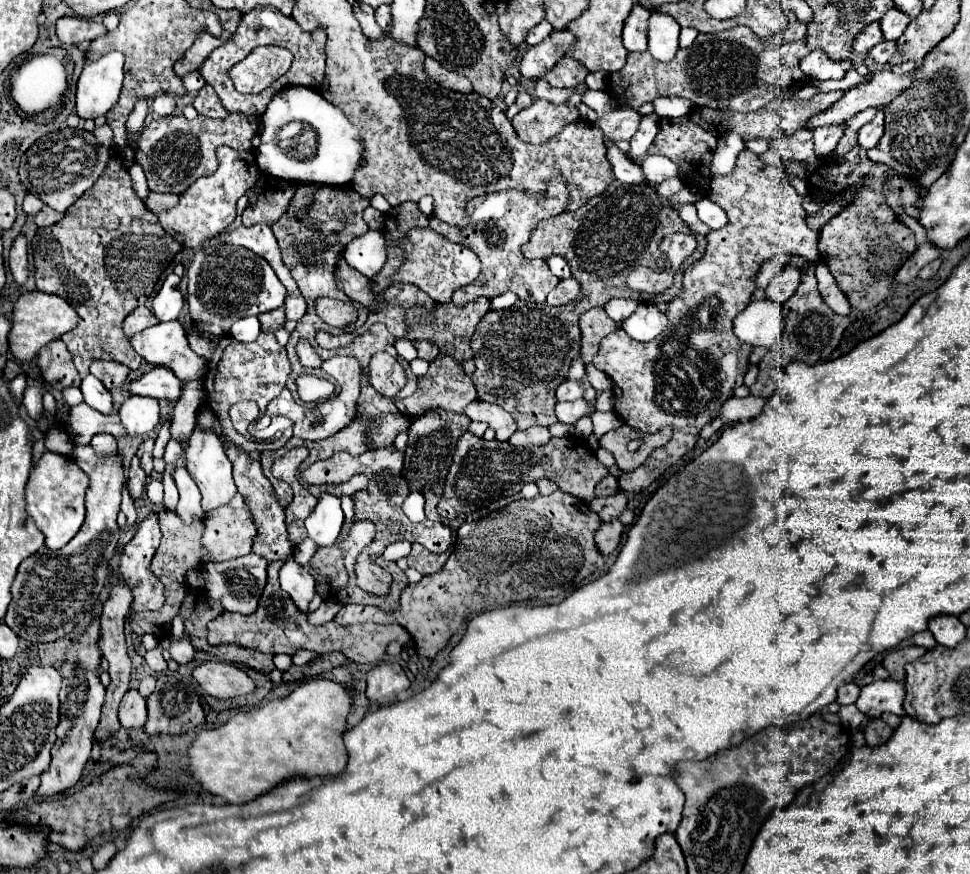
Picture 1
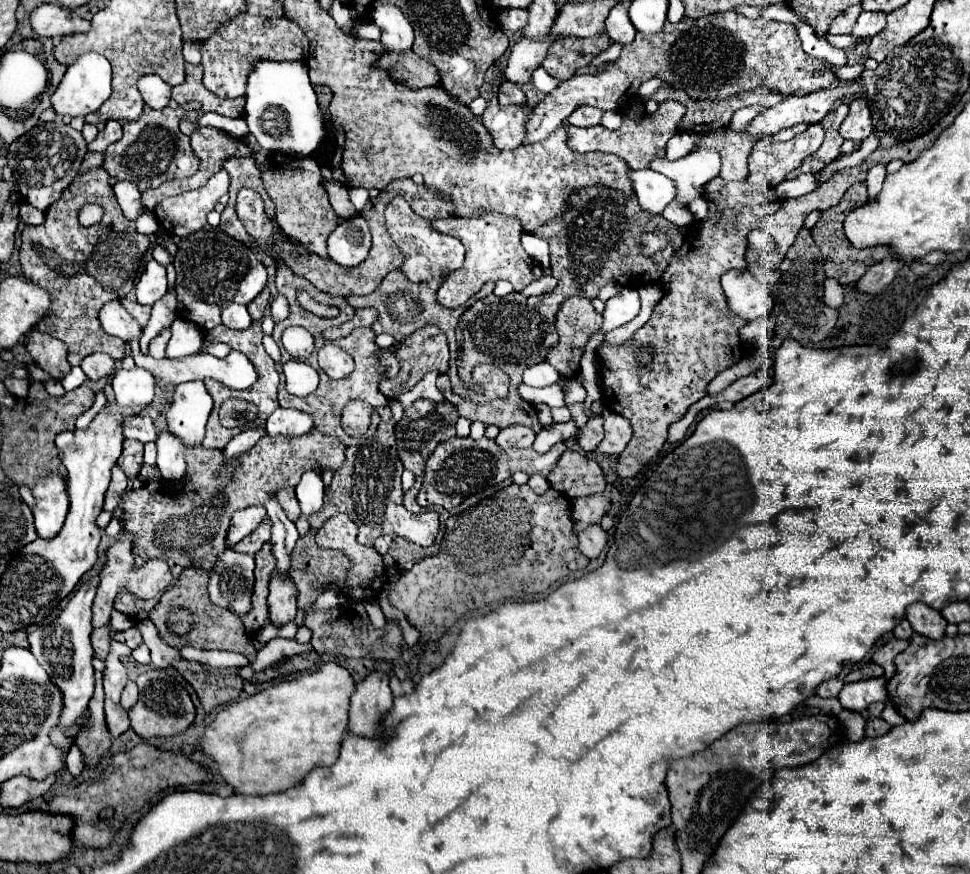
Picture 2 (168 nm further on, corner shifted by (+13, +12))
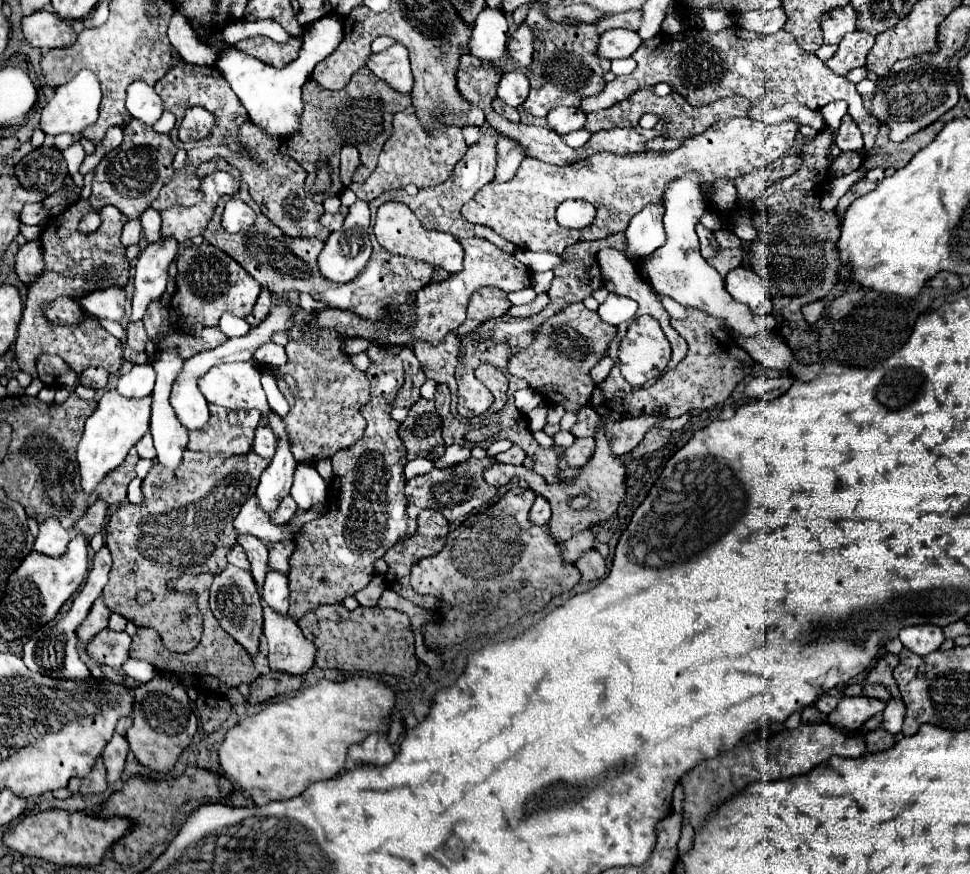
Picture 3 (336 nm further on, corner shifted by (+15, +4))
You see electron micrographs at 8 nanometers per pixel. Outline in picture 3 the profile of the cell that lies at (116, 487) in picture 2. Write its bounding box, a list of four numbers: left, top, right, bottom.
[75,499,109,537]

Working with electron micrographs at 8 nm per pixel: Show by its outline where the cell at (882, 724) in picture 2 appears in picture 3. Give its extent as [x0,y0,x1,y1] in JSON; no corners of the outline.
[865,729,895,753]

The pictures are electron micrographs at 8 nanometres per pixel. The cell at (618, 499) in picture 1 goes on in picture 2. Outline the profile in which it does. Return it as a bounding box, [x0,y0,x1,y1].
[573,493,609,535]

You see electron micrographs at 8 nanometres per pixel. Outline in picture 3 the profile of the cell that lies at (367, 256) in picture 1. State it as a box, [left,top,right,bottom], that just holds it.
[319,201,371,283]

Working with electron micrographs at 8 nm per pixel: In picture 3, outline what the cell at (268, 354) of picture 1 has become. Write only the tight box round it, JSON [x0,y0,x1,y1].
[187,403,261,457]

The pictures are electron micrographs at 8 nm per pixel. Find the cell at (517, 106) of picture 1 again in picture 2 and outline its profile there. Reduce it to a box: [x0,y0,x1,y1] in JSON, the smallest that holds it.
[497,81,525,105]

